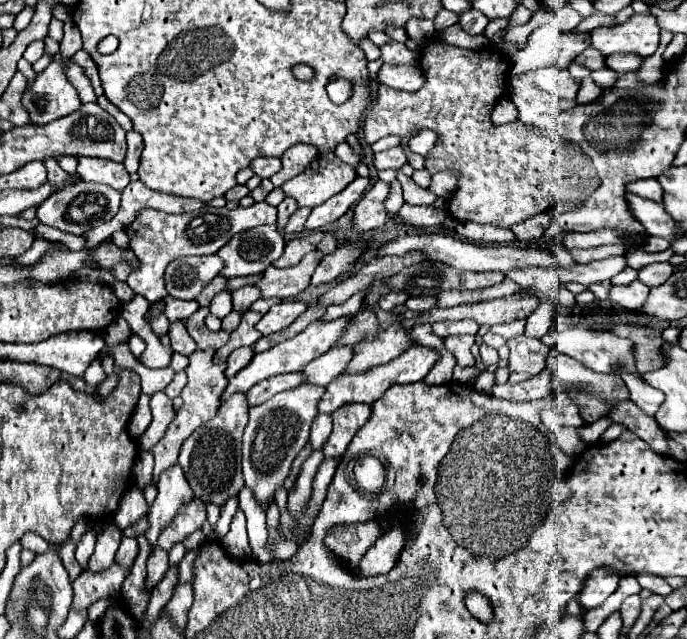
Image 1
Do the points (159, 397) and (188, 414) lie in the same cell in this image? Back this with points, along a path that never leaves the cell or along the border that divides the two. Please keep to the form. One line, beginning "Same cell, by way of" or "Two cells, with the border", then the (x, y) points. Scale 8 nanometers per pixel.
Two cells, with the border (150, 451), (153, 445), (156, 445), (157, 441), (164, 437), (167, 427), (175, 418), (176, 412)

